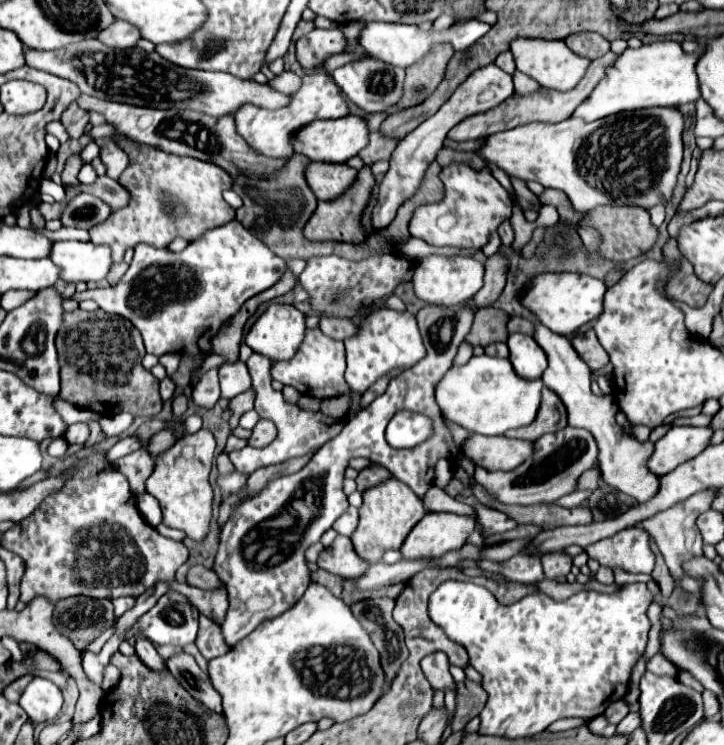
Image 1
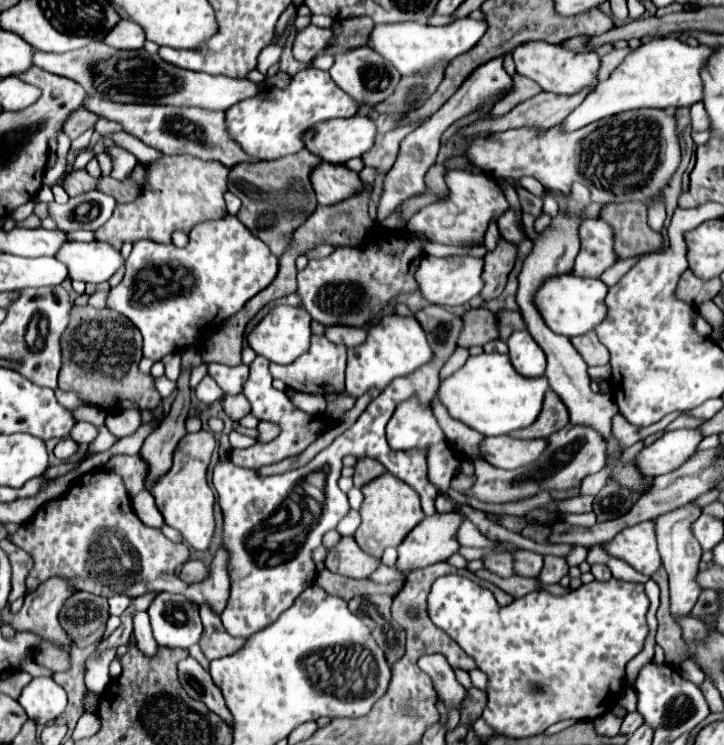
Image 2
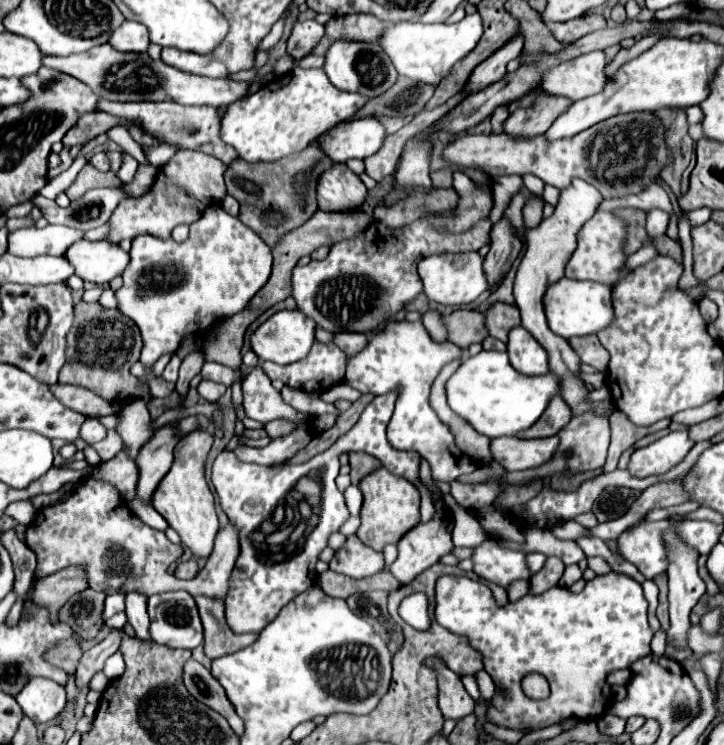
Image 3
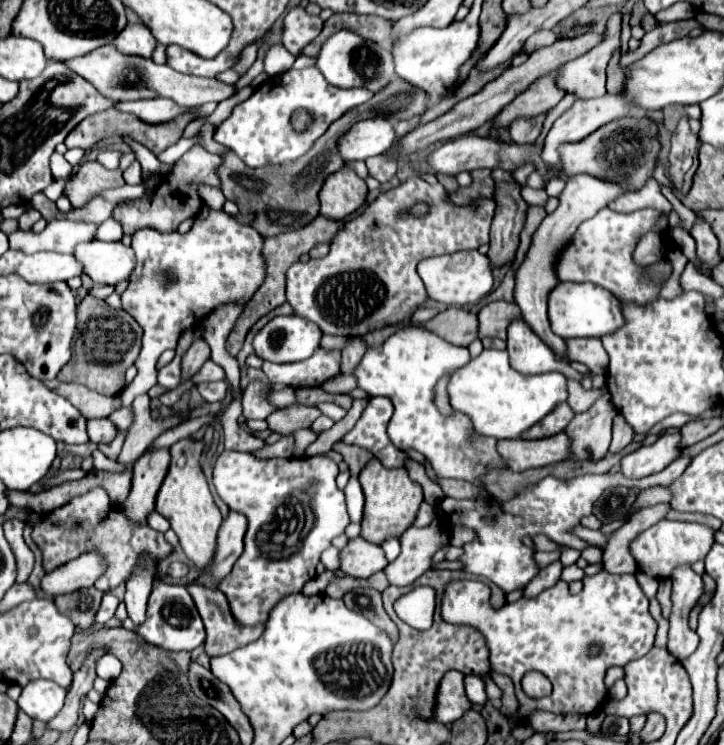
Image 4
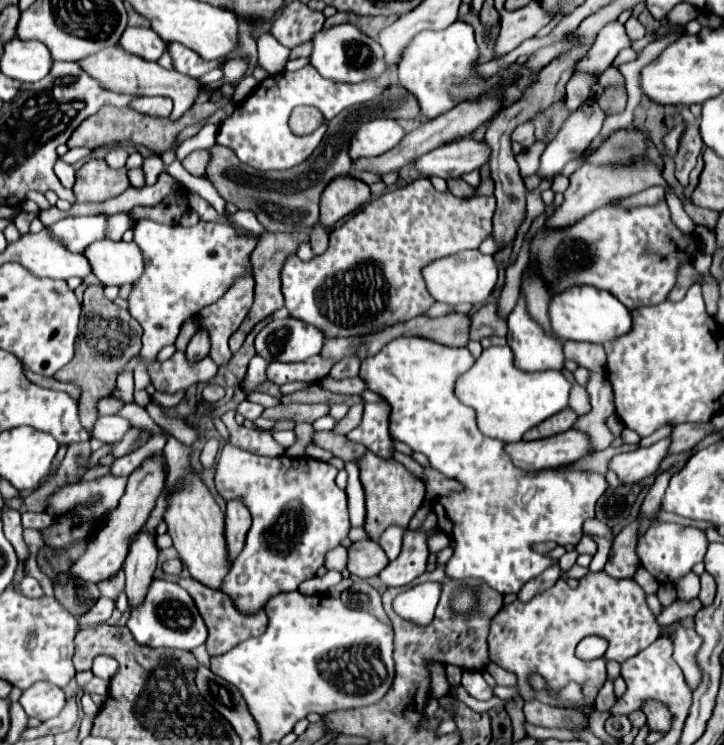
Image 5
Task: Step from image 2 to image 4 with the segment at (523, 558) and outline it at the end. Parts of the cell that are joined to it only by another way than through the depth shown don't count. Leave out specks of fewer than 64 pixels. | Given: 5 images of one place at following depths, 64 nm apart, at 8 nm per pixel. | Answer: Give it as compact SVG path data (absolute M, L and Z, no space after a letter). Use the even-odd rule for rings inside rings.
M534 552L534 562L538 568L548 566L552 560L558 560L560 554L558 552Z

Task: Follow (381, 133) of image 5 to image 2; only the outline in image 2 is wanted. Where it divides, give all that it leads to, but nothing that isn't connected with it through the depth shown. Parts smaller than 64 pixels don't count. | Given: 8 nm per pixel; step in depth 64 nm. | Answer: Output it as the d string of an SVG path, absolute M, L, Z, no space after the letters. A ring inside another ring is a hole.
M350 116L326 120L320 124L316 132L308 134L304 140L304 148L324 162L344 164L350 158L362 156L368 148L372 148L376 136L376 126L366 116Z

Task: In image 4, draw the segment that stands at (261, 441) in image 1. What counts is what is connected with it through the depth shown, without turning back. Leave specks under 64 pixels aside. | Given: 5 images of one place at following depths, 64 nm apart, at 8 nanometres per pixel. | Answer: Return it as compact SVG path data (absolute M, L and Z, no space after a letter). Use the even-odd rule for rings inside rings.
M288 406L272 416L268 416L268 428L282 436L296 432L298 428L310 428L312 422L320 416L320 410L314 406Z

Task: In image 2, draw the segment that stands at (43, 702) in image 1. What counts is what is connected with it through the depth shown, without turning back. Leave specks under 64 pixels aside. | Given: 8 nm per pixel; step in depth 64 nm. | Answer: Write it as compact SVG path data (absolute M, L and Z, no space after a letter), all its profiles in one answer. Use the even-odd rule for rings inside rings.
M32 678L18 698L28 718L36 724L56 720L66 708L66 692L52 678Z

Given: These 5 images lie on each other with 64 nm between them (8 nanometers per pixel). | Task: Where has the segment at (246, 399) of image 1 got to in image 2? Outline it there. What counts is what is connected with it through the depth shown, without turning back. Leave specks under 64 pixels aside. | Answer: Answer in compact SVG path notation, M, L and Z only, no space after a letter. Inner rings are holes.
M244 394L226 396L226 398L224 398L224 410L226 410L226 414L228 414L234 422L238 422L242 416L246 416L246 414L250 412L250 404L248 404L248 400L246 400Z

